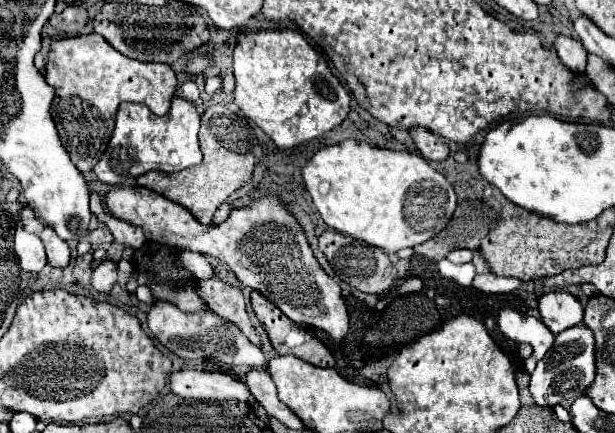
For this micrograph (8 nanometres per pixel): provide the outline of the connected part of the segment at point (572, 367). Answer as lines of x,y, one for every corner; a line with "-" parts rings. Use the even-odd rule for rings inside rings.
584,323
574,325
556,335
550,351
538,361
534,373
530,375
530,393
538,405
558,405
564,401
574,401
584,395
590,383
594,383
596,363
594,363
594,331

